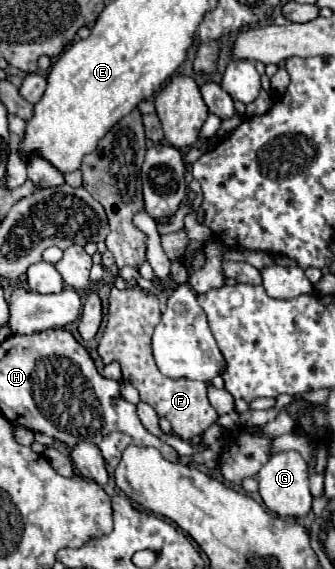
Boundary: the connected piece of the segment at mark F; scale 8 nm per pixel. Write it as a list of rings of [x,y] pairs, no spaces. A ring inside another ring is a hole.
[[[111,288],[109,296],[109,320],[107,328],[99,340],[99,356],[105,364],[117,360],[121,364],[123,378],[129,380],[141,394],[141,400],[155,408],[155,412],[161,418],[167,418],[171,422],[173,434],[189,442],[193,436],[199,436],[205,432],[215,420],[217,412],[211,408],[207,400],[207,384],[205,382],[191,382],[187,378],[167,378],[159,372],[153,354],[151,354],[151,334],[153,328],[159,324],[161,312],[159,312],[159,300],[141,288],[125,288],[117,290]],[[111,312],[119,312],[115,316],[115,334],[111,334]]]

